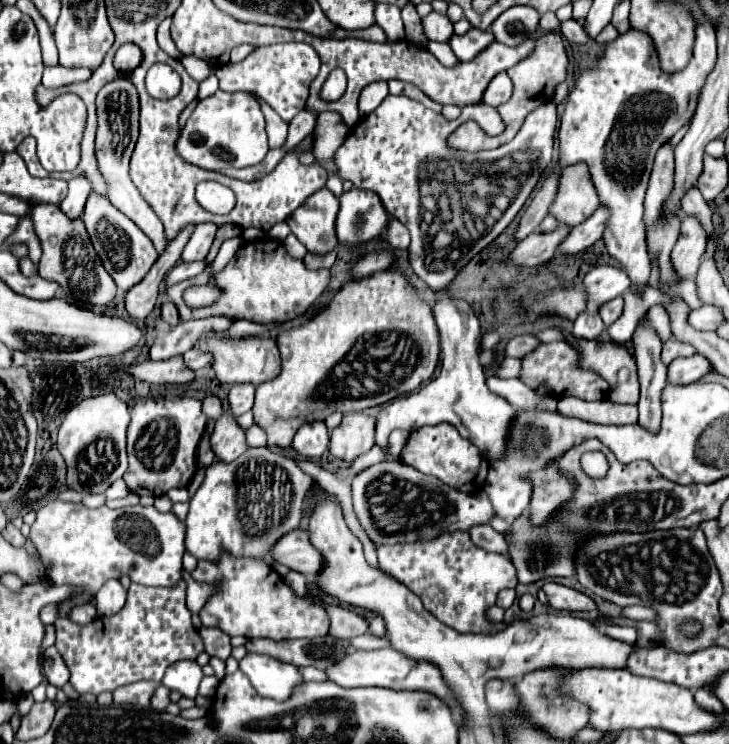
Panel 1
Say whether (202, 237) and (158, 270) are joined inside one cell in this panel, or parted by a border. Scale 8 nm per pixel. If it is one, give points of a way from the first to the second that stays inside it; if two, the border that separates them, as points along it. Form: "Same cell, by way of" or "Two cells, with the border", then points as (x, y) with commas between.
Two cells, with the border (180, 261), (181, 254), (187, 242), (191, 239), (191, 234), (195, 231), (196, 225)

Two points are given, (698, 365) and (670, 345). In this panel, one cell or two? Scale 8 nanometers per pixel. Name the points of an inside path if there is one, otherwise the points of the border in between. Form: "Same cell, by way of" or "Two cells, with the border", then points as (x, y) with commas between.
Two cells, with the border (668, 367), (669, 364), (671, 364), (671, 362), (673, 362), (673, 360), (676, 360), (677, 358), (688, 358), (693, 356), (693, 354), (697, 353)

